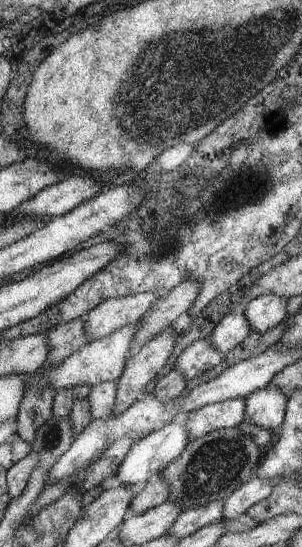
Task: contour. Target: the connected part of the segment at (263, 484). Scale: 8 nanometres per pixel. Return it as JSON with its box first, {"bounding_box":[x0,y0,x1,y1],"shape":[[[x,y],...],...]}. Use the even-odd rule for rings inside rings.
{"bounding_box":[219,476,275,521],"shape":[[[257,476],[253,477],[251,481],[240,485],[231,496],[219,505],[221,511],[224,511],[221,519],[228,521],[245,514],[249,507],[271,495],[272,489],[275,487],[269,480]]]}

